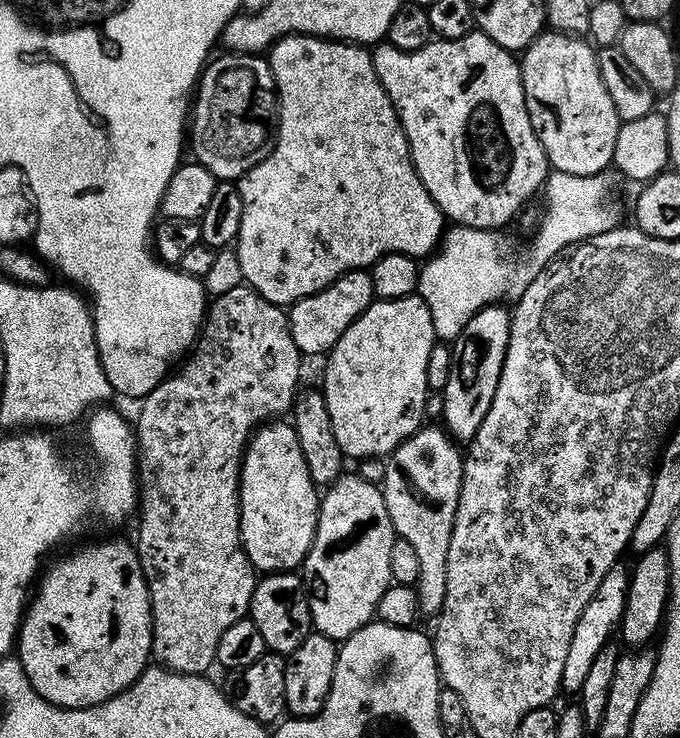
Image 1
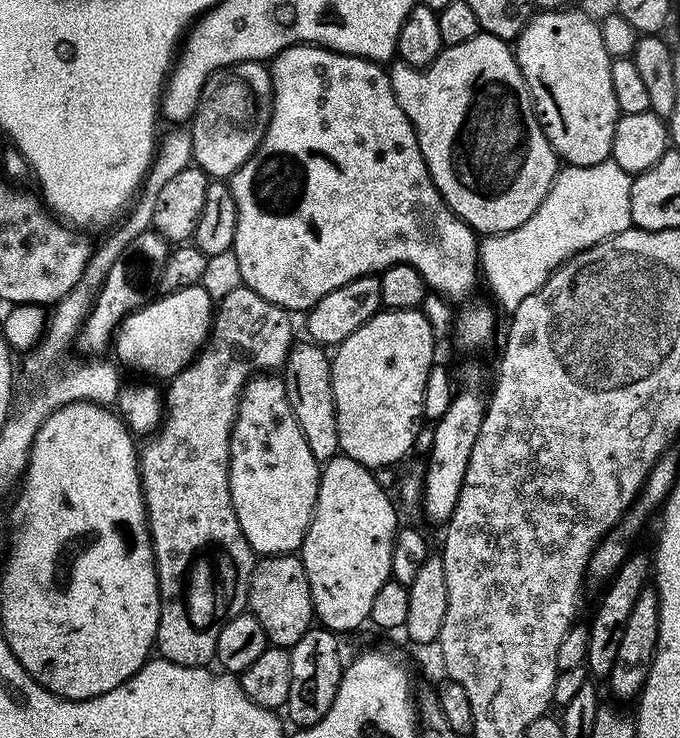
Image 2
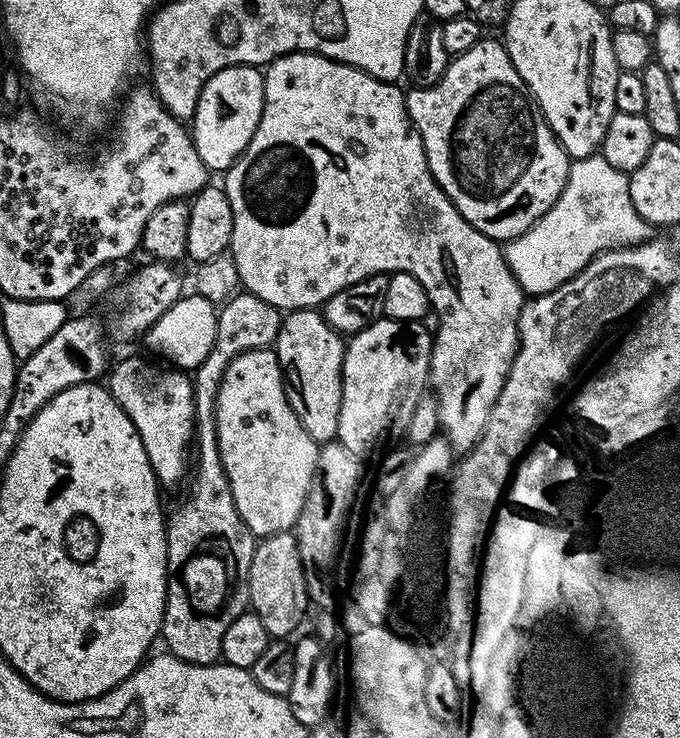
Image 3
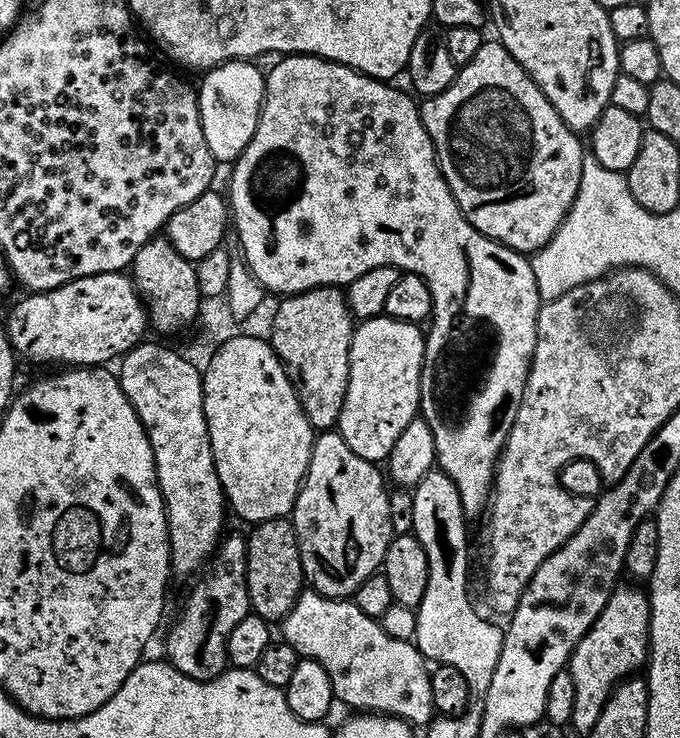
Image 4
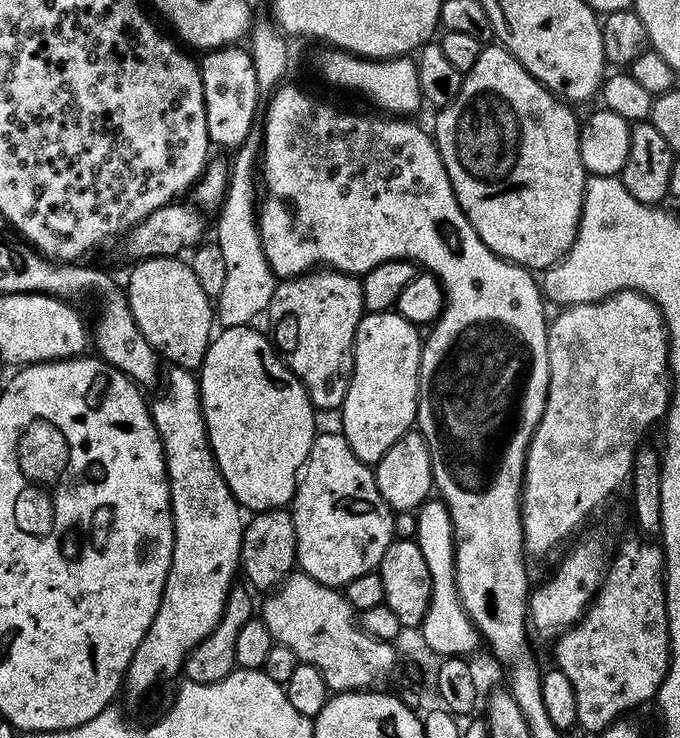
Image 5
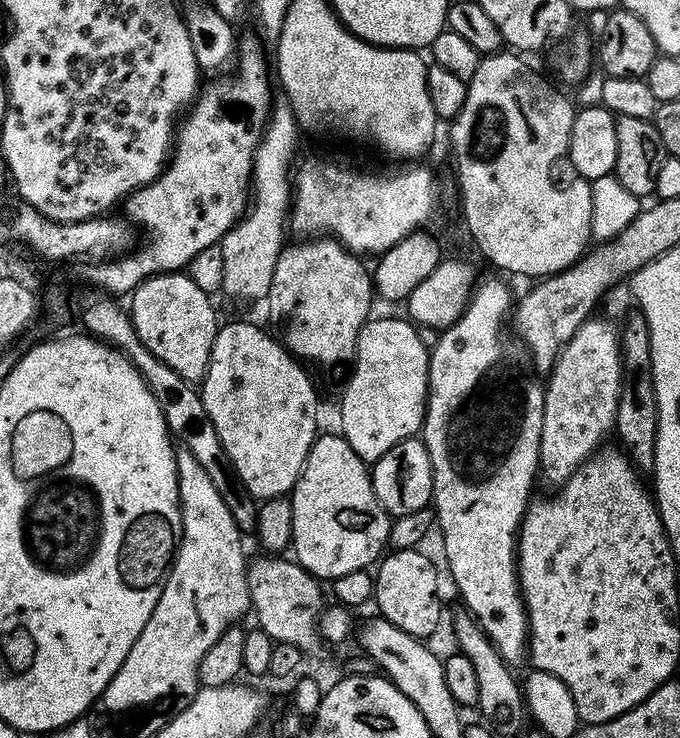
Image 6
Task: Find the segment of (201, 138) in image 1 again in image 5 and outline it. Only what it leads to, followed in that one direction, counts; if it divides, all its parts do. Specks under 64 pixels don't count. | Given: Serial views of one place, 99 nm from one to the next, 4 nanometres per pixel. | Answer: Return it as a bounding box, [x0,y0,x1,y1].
[199,46,262,150]

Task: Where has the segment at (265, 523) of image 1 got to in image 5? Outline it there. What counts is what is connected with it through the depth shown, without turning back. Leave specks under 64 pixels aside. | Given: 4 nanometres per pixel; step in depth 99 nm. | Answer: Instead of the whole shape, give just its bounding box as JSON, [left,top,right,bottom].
[198,324,318,514]

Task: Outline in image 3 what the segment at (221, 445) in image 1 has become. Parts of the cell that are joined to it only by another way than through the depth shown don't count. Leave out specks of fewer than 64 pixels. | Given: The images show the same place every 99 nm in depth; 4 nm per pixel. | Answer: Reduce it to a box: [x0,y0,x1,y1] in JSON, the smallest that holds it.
[160,290,282,664]

